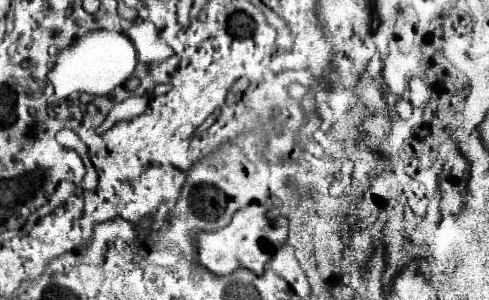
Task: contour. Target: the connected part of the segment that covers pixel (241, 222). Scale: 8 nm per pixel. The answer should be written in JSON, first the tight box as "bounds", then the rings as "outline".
{"bounds":[195,203,287,275],"outline":[[[253,203],[237,211],[227,227],[219,231],[199,231],[195,237],[197,237],[195,247],[199,253],[197,257],[199,265],[211,271],[213,275],[229,275],[237,267],[249,269],[255,275],[263,275],[263,265],[267,263],[267,259],[275,253],[275,249],[279,249],[285,243],[287,221],[279,219],[279,225],[273,227],[271,221],[267,219],[267,207]]]}

